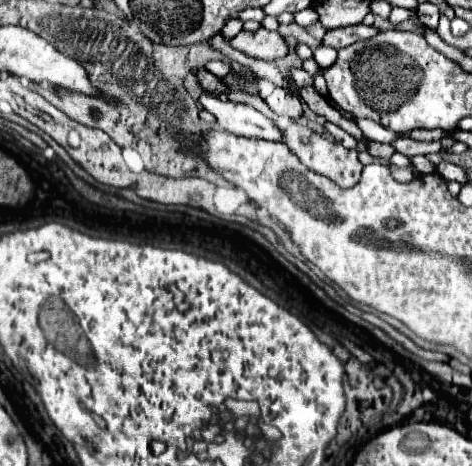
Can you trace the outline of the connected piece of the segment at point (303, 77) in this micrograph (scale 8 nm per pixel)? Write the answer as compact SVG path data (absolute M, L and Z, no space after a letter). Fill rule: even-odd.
M291 69L291 79L299 85L299 87L307 87L307 85L313 85L313 77L305 71L305 69Z

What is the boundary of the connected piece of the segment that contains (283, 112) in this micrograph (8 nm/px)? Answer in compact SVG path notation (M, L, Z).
M281 87L273 89L273 93L265 99L265 103L267 103L269 109L271 109L273 113L277 113L279 117L299 119L301 113L303 113L303 109L301 109L301 99L299 99L295 93L291 93L291 91L287 91L287 89L281 89Z

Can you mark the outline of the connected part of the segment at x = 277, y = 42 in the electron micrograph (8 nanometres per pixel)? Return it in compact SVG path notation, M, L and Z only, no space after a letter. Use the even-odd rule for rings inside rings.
M267 29L241 31L231 39L231 45L241 53L263 61L277 61L285 57L289 51L285 37L277 31L267 31Z

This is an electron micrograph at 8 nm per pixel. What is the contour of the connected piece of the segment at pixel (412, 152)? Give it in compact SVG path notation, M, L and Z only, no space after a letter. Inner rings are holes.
M409 138L397 139L392 145L396 152L408 157L437 153L443 148L440 141L416 141Z

